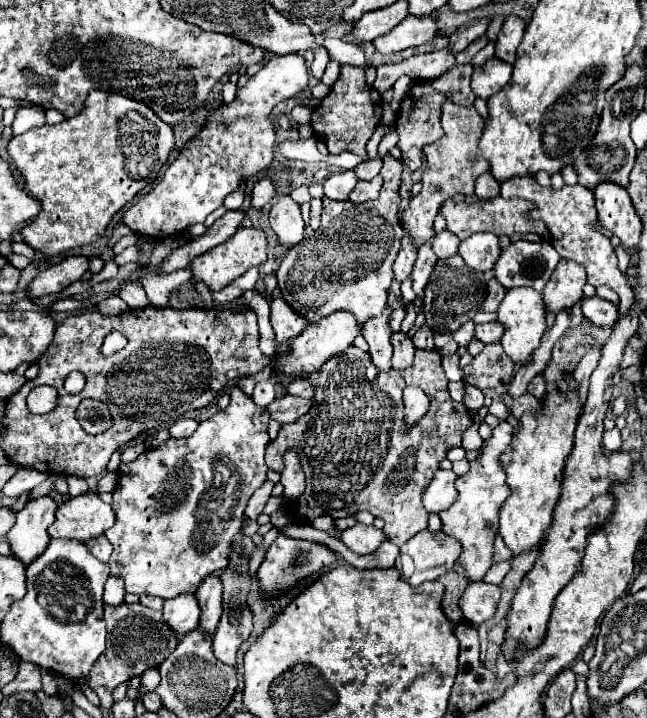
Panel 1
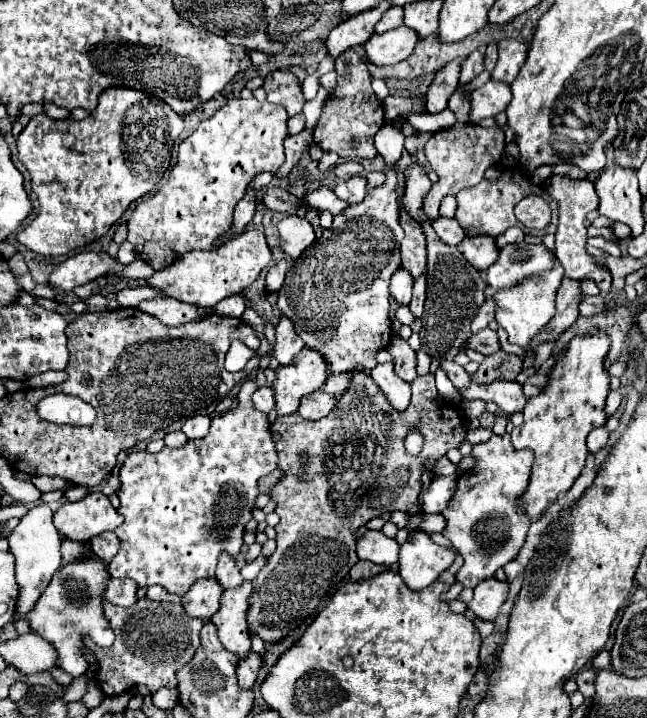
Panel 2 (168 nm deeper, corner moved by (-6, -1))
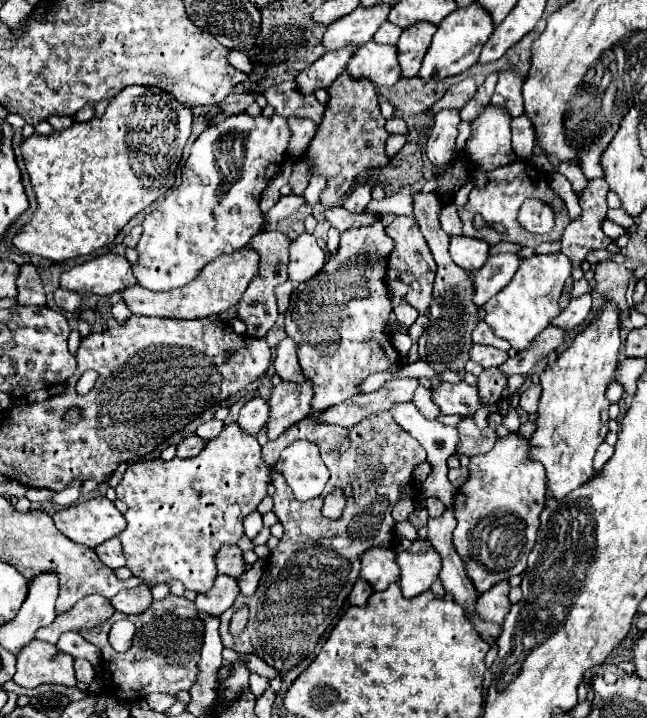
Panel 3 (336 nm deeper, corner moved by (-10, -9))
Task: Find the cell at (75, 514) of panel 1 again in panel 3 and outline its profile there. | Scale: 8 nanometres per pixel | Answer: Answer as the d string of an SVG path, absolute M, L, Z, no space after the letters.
M106 496L58 510L52 518L66 538L86 548L96 548L126 528L124 516Z

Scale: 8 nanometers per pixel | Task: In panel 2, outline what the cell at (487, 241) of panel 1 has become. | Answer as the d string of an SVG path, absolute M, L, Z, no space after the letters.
M472 236L464 238L458 246L458 250L464 254L464 258L476 268L476 270L488 270L492 262L496 262L496 256L500 254L496 240L492 236Z

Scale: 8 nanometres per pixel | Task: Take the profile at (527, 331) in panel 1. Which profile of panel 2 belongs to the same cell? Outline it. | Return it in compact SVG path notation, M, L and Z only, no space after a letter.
M556 264L554 270L550 270L542 276L532 276L514 288L500 290L494 294L496 322L508 332L510 344L518 344L520 348L526 350L532 344L532 338L548 324L548 318L552 318L552 314L556 312L554 298L556 298L556 290L558 290L562 278L564 278L564 268L560 264Z

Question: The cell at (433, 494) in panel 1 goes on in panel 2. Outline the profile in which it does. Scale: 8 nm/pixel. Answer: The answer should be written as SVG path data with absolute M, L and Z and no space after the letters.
M452 474L452 476L436 476L432 480L432 484L430 484L430 488L426 490L426 494L422 496L424 512L436 514L436 512L442 512L444 508L448 508L450 500L452 500L452 494L456 490L456 480L458 480L456 474Z

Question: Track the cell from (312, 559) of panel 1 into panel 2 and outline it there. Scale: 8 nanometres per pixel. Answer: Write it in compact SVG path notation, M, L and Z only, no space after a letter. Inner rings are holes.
M356 368L352 370L352 378L350 378L350 386L348 390L342 392L340 400L336 402L334 406L334 418L322 418L322 420L316 420L316 422L308 422L308 420L302 420L302 418L276 418L276 422L272 424L272 430L278 430L280 432L280 440L276 442L276 450L278 450L278 468L284 472L284 478L280 478L280 482L274 486L272 490L272 498L278 502L276 506L276 514L280 516L280 524L276 526L276 542L278 542L278 548L276 552L268 558L266 566L260 570L260 574L254 578L254 590L252 590L252 596L250 596L250 606L248 606L248 626L252 632L256 632L262 640L266 642L276 642L280 638L284 638L286 634L290 634L294 628L298 628L298 624L304 622L304 618L312 616L314 612L320 610L324 598L328 598L334 588L348 576L350 568L358 562L358 556L356 556L356 538L354 538L354 532L364 526L370 518L376 518L380 516L382 512L392 512L392 510L400 510L400 512L406 512L408 516L418 516L422 514L422 494L424 490L428 490L432 478L434 478L434 464L438 458L442 458L450 448L458 448L464 440L466 440L466 420L464 420L464 414L460 408L454 408L454 406L446 406L446 404L440 404L438 400L438 390L434 386L434 374L428 372L426 376L418 376L412 384L412 402L408 406L406 412L398 412L386 398L384 398L384 392L378 390L376 382L372 380L370 374L366 374L364 370ZM420 424L420 432L424 436L424 448L418 456L408 456L406 450L404 450L404 436L408 434L410 428L418 426ZM302 454L308 456L308 462L310 464L302 464Z

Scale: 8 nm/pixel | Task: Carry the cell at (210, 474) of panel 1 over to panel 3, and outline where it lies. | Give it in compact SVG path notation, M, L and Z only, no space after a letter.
M238 424L224 426L220 436L210 440L206 448L194 458L174 458L170 462L154 458L130 464L122 482L116 486L118 500L128 506L128 512L124 514L128 526L118 536L122 540L126 566L136 578L146 580L146 584L180 580L188 590L206 592L218 574L214 564L216 552L222 544L236 544L242 538L242 520L254 512L260 500L266 496L268 474L270 470L262 460L262 448L258 440L244 434Z

